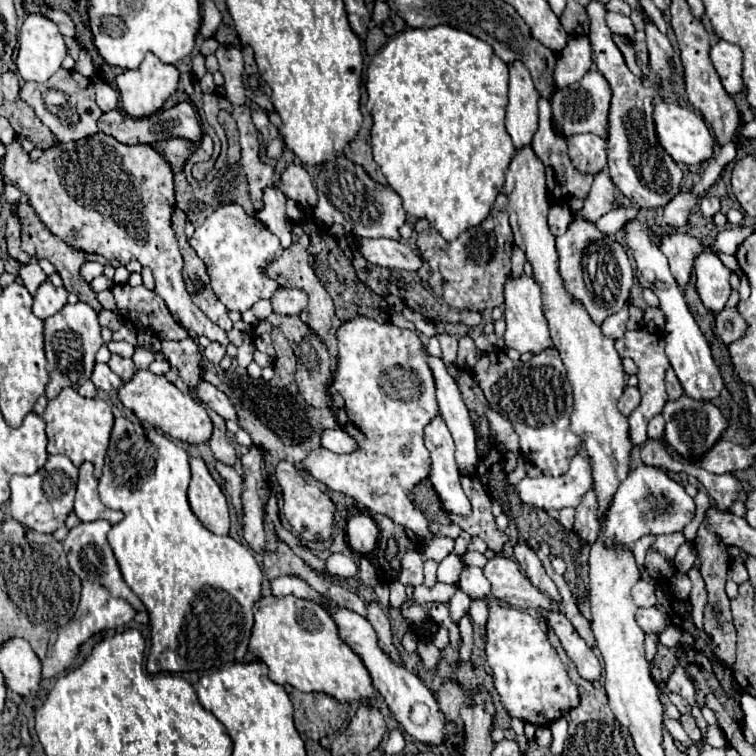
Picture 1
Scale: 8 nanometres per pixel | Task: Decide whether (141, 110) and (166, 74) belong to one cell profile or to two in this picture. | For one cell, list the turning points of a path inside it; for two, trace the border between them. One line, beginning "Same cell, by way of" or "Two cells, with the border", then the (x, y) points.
Same cell, by way of (138, 108)

